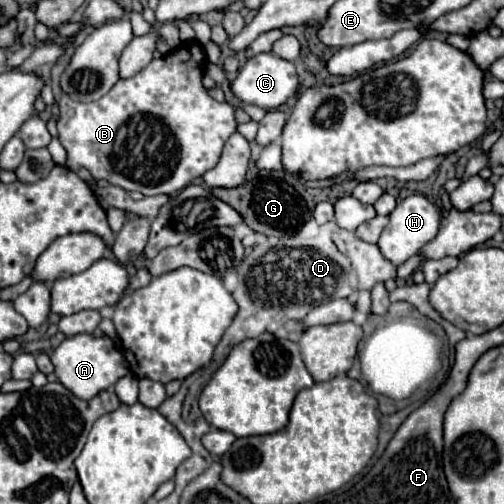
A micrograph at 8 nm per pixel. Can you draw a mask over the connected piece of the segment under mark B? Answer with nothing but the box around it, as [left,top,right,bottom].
[58,42,236,196]

